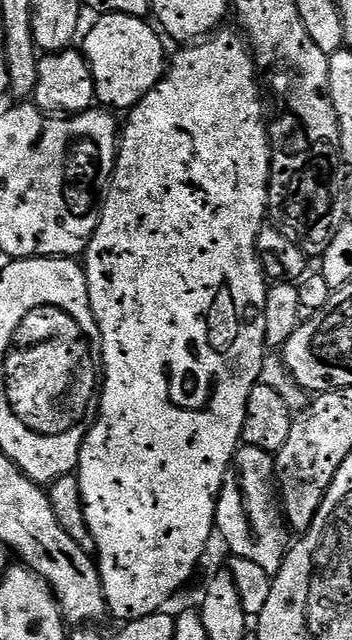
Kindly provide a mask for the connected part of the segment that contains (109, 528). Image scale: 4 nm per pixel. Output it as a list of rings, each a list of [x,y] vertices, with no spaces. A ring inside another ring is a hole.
[[[217,30],[203,41],[196,41],[191,45],[185,46],[183,49],[180,49],[180,52],[173,59],[171,56],[170,62],[167,64],[164,72],[164,78],[160,80],[158,85],[154,85],[154,89],[150,89],[150,93],[146,93],[146,97],[142,97],[142,101],[138,101],[136,106],[127,112],[128,124],[125,127],[123,124],[122,130],[118,135],[116,168],[112,171],[112,181],[100,209],[100,224],[98,225],[98,229],[93,233],[91,241],[88,242],[87,251],[82,256],[84,275],[88,278],[90,309],[98,321],[98,329],[100,330],[99,340],[102,345],[102,353],[104,354],[104,369],[102,372],[102,390],[100,392],[100,414],[96,417],[96,424],[93,425],[90,433],[84,438],[84,444],[80,450],[78,478],[80,488],[82,489],[82,501],[86,509],[86,525],[90,525],[90,533],[96,542],[94,555],[98,560],[108,609],[111,618],[120,619],[119,621],[141,619],[142,617],[150,617],[151,615],[163,612],[167,608],[164,606],[191,581],[192,574],[195,573],[196,566],[199,565],[200,558],[203,557],[204,550],[208,547],[208,542],[211,541],[212,535],[214,537],[214,532],[217,530],[217,499],[223,488],[227,469],[231,465],[232,458],[235,457],[238,448],[241,446],[244,434],[244,422],[246,421],[246,401],[250,397],[250,389],[254,389],[256,384],[260,382],[260,374],[262,373],[262,365],[264,364],[266,354],[266,297],[268,296],[269,289],[269,284],[266,280],[277,282],[280,278],[280,275],[272,276],[272,271],[266,271],[268,263],[264,263],[264,251],[260,251],[260,245],[256,242],[260,228],[265,226],[266,216],[268,215],[268,182],[270,181],[270,173],[272,172],[270,123],[266,115],[264,119],[264,103],[260,100],[260,87],[262,91],[262,83],[261,80],[260,83],[256,80],[256,75],[258,76],[258,63],[254,58],[253,52],[250,50],[249,44],[246,42],[245,36],[239,30],[236,30],[237,32],[224,30]]]

